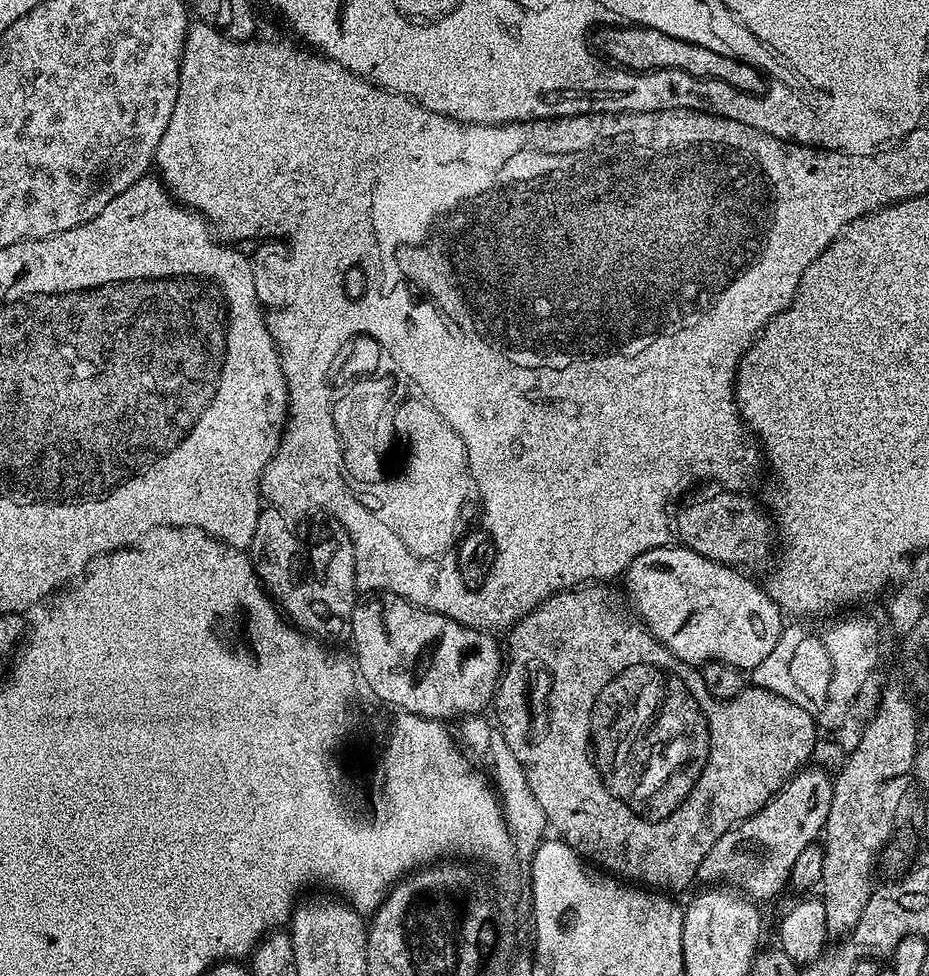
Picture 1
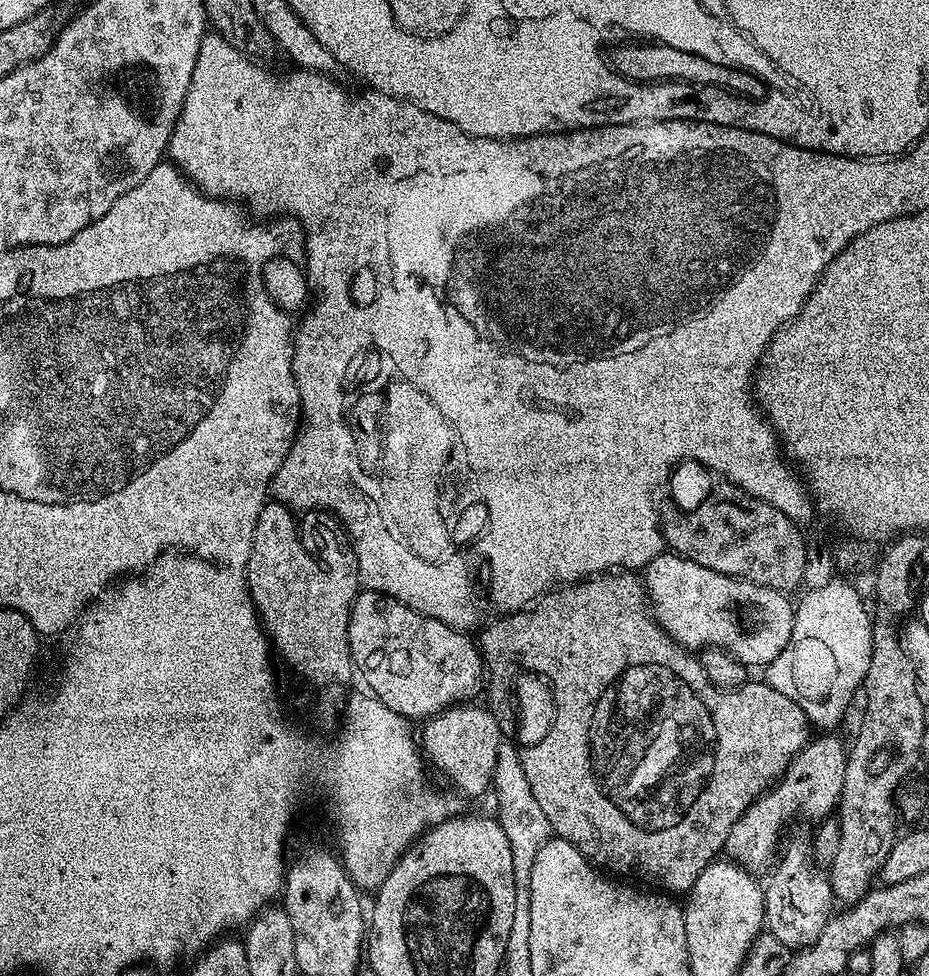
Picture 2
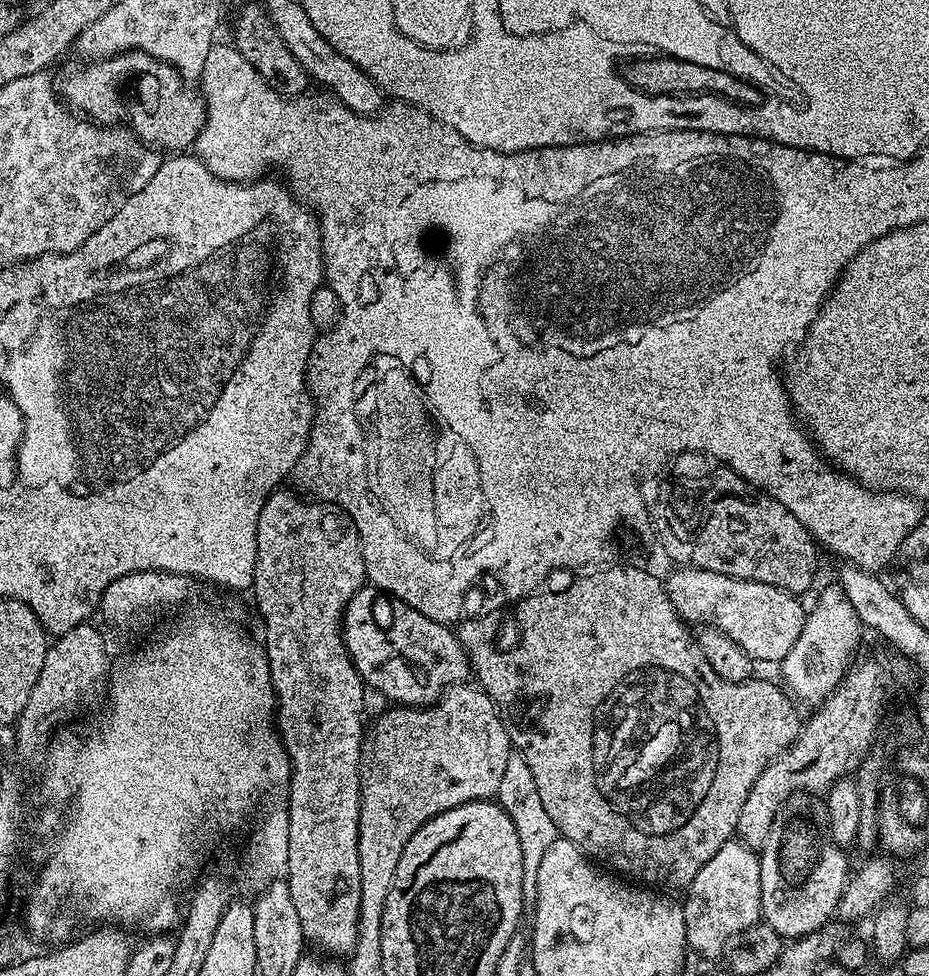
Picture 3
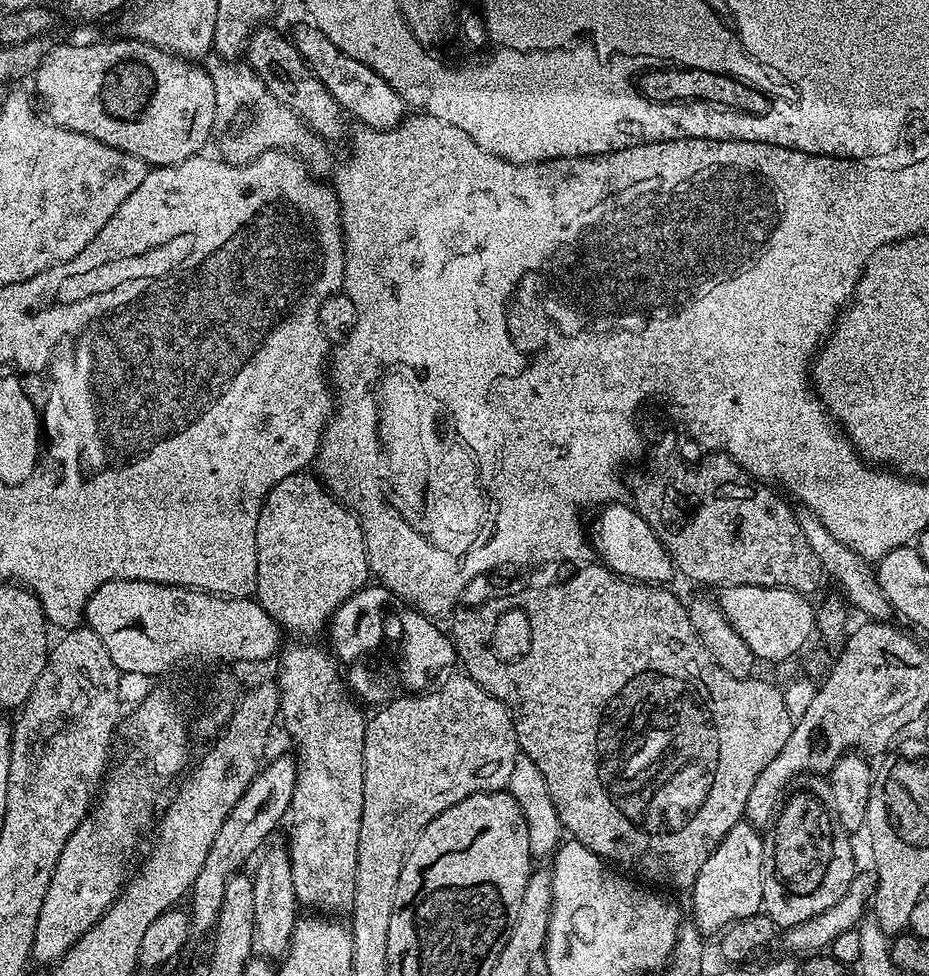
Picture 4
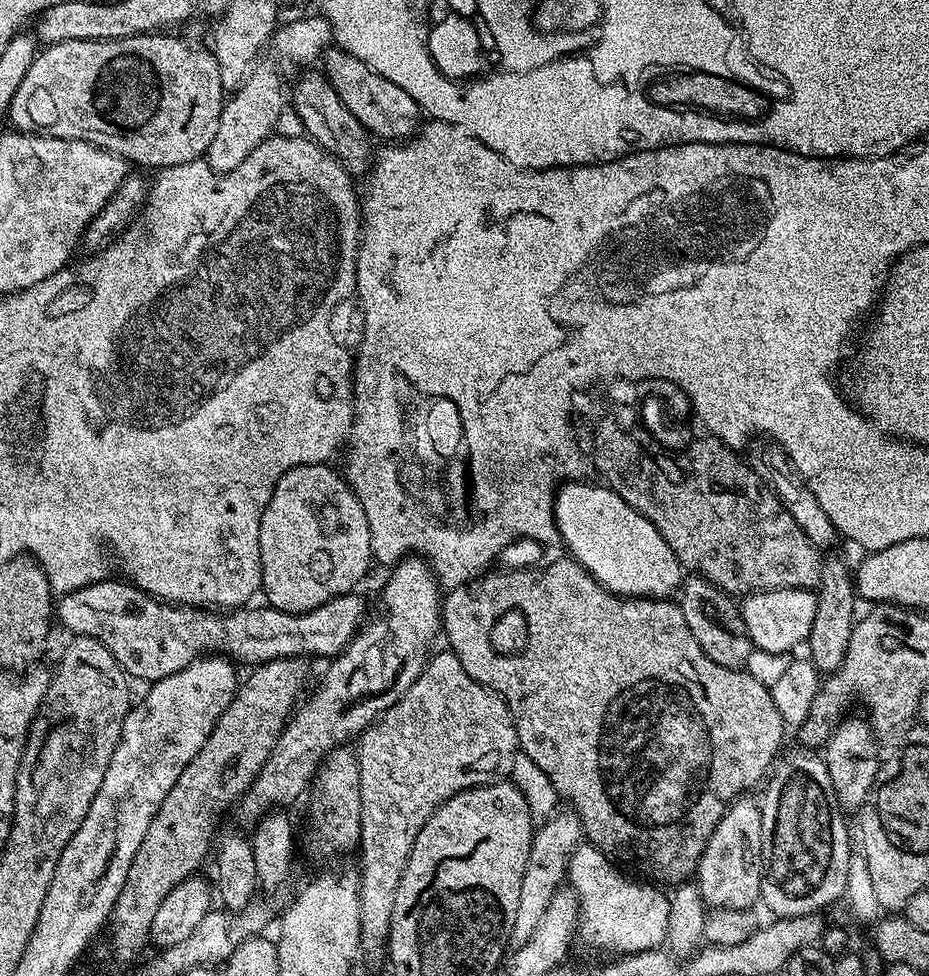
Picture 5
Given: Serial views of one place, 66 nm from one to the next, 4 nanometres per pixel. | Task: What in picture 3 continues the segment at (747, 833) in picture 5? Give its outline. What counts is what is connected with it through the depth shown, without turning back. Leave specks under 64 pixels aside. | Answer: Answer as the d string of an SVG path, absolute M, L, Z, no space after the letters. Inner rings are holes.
M739 838L726 841L718 854L698 870L685 896L688 897L683 897L682 903L689 949L700 956L723 957L737 936L762 920L762 882L757 849L749 848Z

